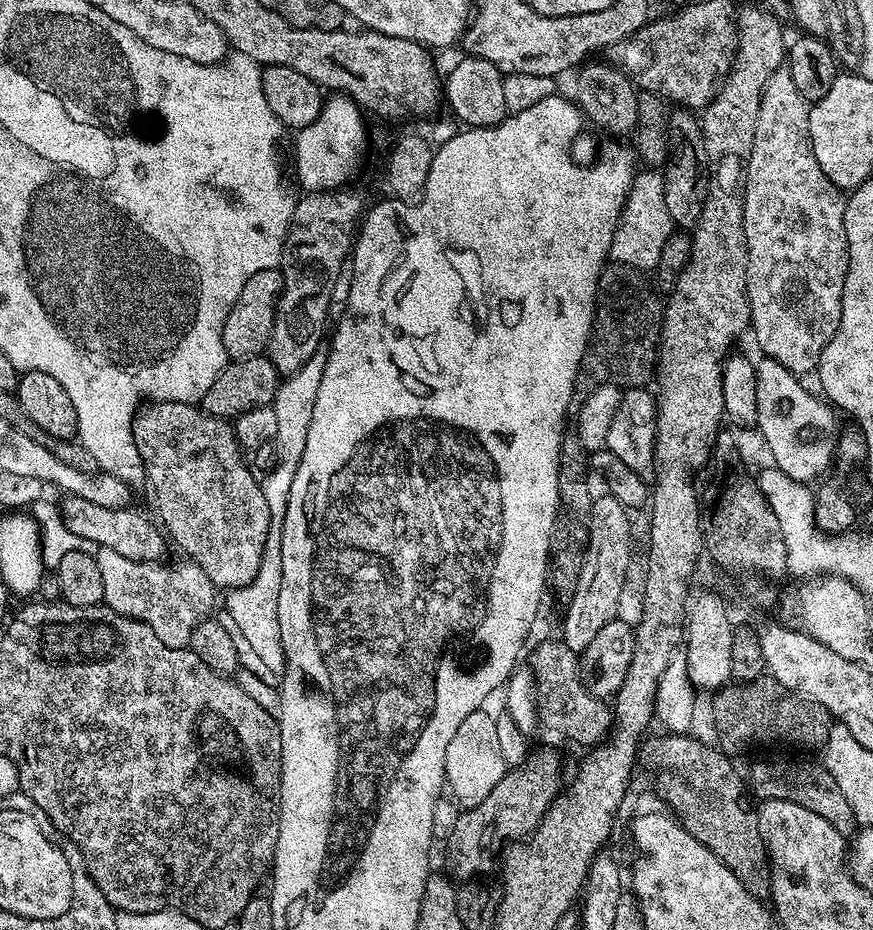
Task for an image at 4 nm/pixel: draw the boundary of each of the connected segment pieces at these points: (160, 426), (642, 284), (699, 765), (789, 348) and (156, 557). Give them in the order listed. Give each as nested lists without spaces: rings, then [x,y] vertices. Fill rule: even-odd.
[[[162,400],[145,403],[137,411],[132,433],[144,463],[147,487],[152,487],[156,499],[155,515],[167,539],[171,543],[173,540],[217,589],[231,590],[250,583],[254,574],[258,574],[272,519],[261,481],[248,469],[249,461],[236,440],[235,427],[227,419],[208,415],[196,404]]]
[[[616,263],[616,270],[620,270],[620,274],[618,274],[618,278],[614,280],[614,286],[616,286],[616,296],[612,296],[612,298],[608,298],[608,294],[606,292],[602,293],[602,298],[596,298],[596,306],[608,306],[606,304],[606,300],[612,300],[610,302],[610,306],[612,308],[596,308],[596,316],[592,319],[592,338],[588,342],[588,349],[584,352],[584,363],[580,365],[580,369],[578,370],[578,374],[574,377],[574,388],[577,393],[587,394],[593,392],[594,390],[598,390],[602,386],[610,386],[611,384],[617,386],[636,386],[641,383],[640,376],[648,376],[657,371],[658,368],[658,353],[660,350],[660,327],[664,324],[664,306],[665,301],[660,300],[660,296],[658,293],[652,289],[652,284],[647,280],[645,273],[638,268],[632,268],[628,264],[618,264]]]
[[[649,735],[638,753],[642,764],[650,771],[660,772],[656,776],[656,788],[661,798],[673,808],[675,819],[684,825],[684,829],[713,852],[749,892],[767,893],[770,865],[764,835],[760,833],[758,815],[748,805],[744,788],[728,761],[731,759],[715,747],[707,748],[702,741],[695,740],[695,735],[663,735]]]
[[[786,66],[774,70],[762,90],[762,102],[758,110],[758,122],[754,126],[754,150],[750,150],[748,172],[744,176],[744,229],[746,230],[746,246],[748,261],[746,262],[746,286],[748,287],[748,305],[752,308],[751,331],[756,331],[756,344],[764,351],[763,355],[769,360],[776,360],[786,370],[797,374],[805,374],[820,363],[822,350],[834,338],[838,330],[838,322],[842,318],[842,290],[848,273],[848,239],[846,238],[846,196],[842,189],[835,185],[823,173],[818,159],[811,149],[810,122],[808,121],[809,101],[798,94],[798,86],[794,86],[794,78],[790,78],[790,70]]]
[[[65,495],[63,499],[58,509],[59,515],[65,527],[70,530],[70,534],[78,534],[78,538],[82,538],[85,545],[96,544],[97,549],[109,548],[114,550],[114,554],[122,554],[122,558],[130,558],[134,562],[154,564],[165,559],[166,536],[151,515],[143,516],[142,513],[135,512],[135,507],[132,506],[127,508],[94,506],[94,502],[86,502],[86,498],[77,496]]]

